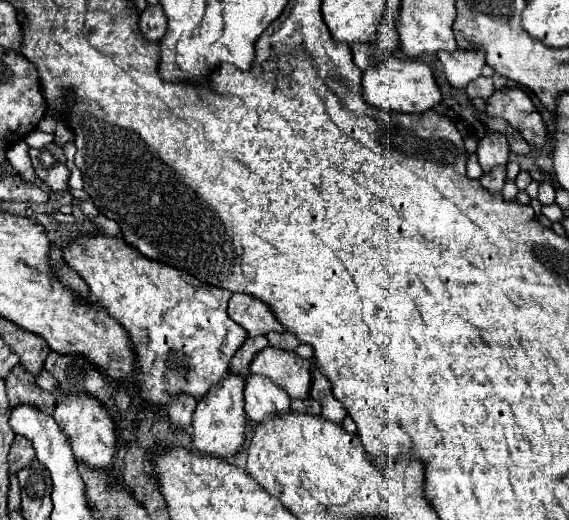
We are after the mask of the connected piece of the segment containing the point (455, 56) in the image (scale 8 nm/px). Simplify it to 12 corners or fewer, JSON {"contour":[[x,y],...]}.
{"contour":[[439,52],[455,90],[481,76],[483,52]]}

